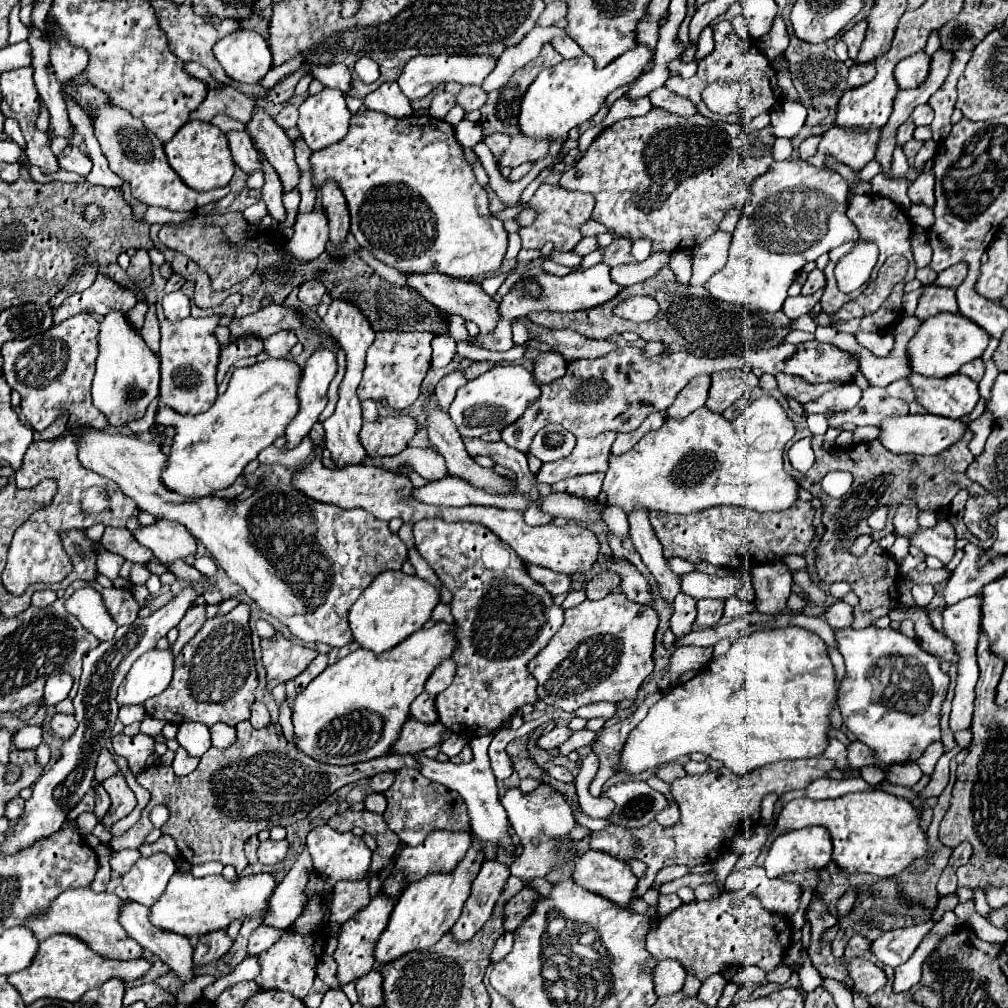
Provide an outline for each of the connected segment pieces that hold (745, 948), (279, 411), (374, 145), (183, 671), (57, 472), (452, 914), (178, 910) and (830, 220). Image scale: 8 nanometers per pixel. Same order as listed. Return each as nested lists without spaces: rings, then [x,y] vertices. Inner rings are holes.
[[[732,890],[732,892],[722,892],[716,898],[708,902],[690,902],[682,904],[676,908],[672,914],[664,916],[658,920],[656,928],[646,936],[646,950],[656,958],[656,960],[678,960],[688,974],[694,974],[700,982],[712,974],[720,974],[730,966],[758,966],[766,972],[772,972],[784,958],[788,946],[792,942],[792,926],[790,920],[770,912],[762,906],[762,902],[750,892],[750,890]]]
[[[268,358],[266,362],[256,362],[250,368],[236,368],[228,390],[202,414],[182,416],[168,406],[160,406],[156,422],[174,426],[176,430],[166,468],[162,472],[164,486],[186,498],[214,496],[218,490],[232,486],[244,472],[246,464],[256,460],[260,450],[280,438],[288,422],[296,416],[298,384],[300,368],[292,360]]]
[[[364,110],[364,112],[356,112],[350,120],[350,130],[348,134],[336,142],[334,146],[328,146],[324,150],[318,150],[318,152],[312,152],[310,156],[310,164],[312,164],[312,180],[314,180],[314,186],[320,188],[326,180],[336,180],[348,200],[348,208],[350,208],[350,216],[352,216],[352,224],[350,224],[350,232],[354,234],[356,242],[370,250],[378,260],[382,260],[384,264],[400,270],[400,272],[440,272],[440,274],[446,274],[446,276],[454,276],[454,278],[478,278],[478,276],[486,276],[494,270],[500,268],[502,260],[504,260],[504,254],[506,254],[506,230],[502,226],[500,220],[496,220],[490,210],[488,210],[488,196],[486,196],[486,190],[482,186],[478,186],[476,182],[476,176],[474,176],[474,170],[470,168],[470,164],[466,162],[464,158],[464,148],[456,142],[456,136],[454,136],[454,128],[444,122],[444,120],[436,120],[432,116],[408,116],[408,118],[392,118],[388,114],[382,114],[382,112],[374,112],[374,110]]]
[[[238,604],[232,612],[206,620],[202,630],[176,656],[174,678],[156,698],[144,702],[146,714],[164,722],[202,722],[212,726],[224,722],[236,726],[250,718],[254,690],[258,688],[256,658],[252,652],[252,632],[248,626],[250,606]]]
[[[68,432],[56,440],[32,442],[24,454],[22,470],[16,472],[18,488],[30,488],[30,486],[36,486],[38,482],[50,478],[50,480],[58,482],[58,492],[50,506],[36,510],[32,514],[32,518],[28,518],[28,522],[24,522],[14,533],[8,552],[6,570],[4,570],[4,586],[14,596],[22,596],[30,584],[36,584],[36,582],[56,584],[56,582],[62,582],[70,574],[72,562],[70,556],[62,548],[60,532],[70,530],[70,528],[82,530],[82,526],[94,526],[94,524],[122,528],[122,526],[126,526],[130,516],[138,514],[138,506],[128,496],[124,496],[114,482],[108,482],[106,478],[98,476],[96,472],[82,468],[82,464],[78,462],[76,450],[78,450],[78,444],[76,444],[76,438],[72,432]],[[90,486],[108,488],[108,494],[110,494],[108,508],[104,508],[96,516],[90,516],[90,514],[84,516],[84,512],[80,508],[80,494],[84,488],[90,488]]]
[[[472,844],[466,858],[456,866],[452,874],[430,874],[420,882],[408,886],[408,890],[404,890],[404,894],[400,896],[400,900],[396,902],[390,914],[384,934],[376,942],[376,950],[374,950],[376,970],[380,970],[380,966],[394,962],[412,950],[420,950],[436,944],[454,926],[454,922],[462,914],[462,906],[470,894],[472,880],[476,878],[482,862],[484,862],[482,850],[478,848],[478,844]]]
[[[176,872],[170,878],[162,898],[150,906],[148,920],[164,932],[176,932],[188,938],[208,934],[218,928],[228,928],[230,922],[240,916],[246,916],[246,918],[266,916],[268,898],[272,896],[274,888],[276,888],[276,882],[270,874],[256,874],[256,876],[240,878],[236,884],[230,884],[222,876],[194,878],[190,872],[186,874]]]
[[[804,160],[774,162],[768,172],[756,178],[756,182],[750,186],[750,200],[746,202],[740,222],[736,222],[736,230],[732,234],[728,262],[706,282],[706,290],[724,302],[750,304],[764,312],[778,312],[788,298],[790,284],[806,262],[814,262],[832,248],[858,238],[854,224],[846,216],[846,196],[848,182],[832,170],[818,170]],[[760,240],[768,240],[768,248],[760,244]]]

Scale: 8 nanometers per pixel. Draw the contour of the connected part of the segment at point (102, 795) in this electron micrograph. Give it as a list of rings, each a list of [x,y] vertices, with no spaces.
[[[96,784],[94,790],[96,790],[96,810],[94,810],[94,814],[100,820],[108,812],[108,808],[110,808],[110,796],[108,796],[108,792],[100,784]]]

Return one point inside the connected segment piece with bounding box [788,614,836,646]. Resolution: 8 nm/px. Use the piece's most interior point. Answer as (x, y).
(817, 625)

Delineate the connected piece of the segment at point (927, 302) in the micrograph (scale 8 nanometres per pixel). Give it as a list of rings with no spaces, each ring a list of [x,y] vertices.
[[[930,284],[930,286],[926,286],[926,292],[920,296],[914,316],[920,320],[926,320],[940,312],[952,312],[952,314],[958,312],[956,290],[954,288],[938,288],[938,286]]]

